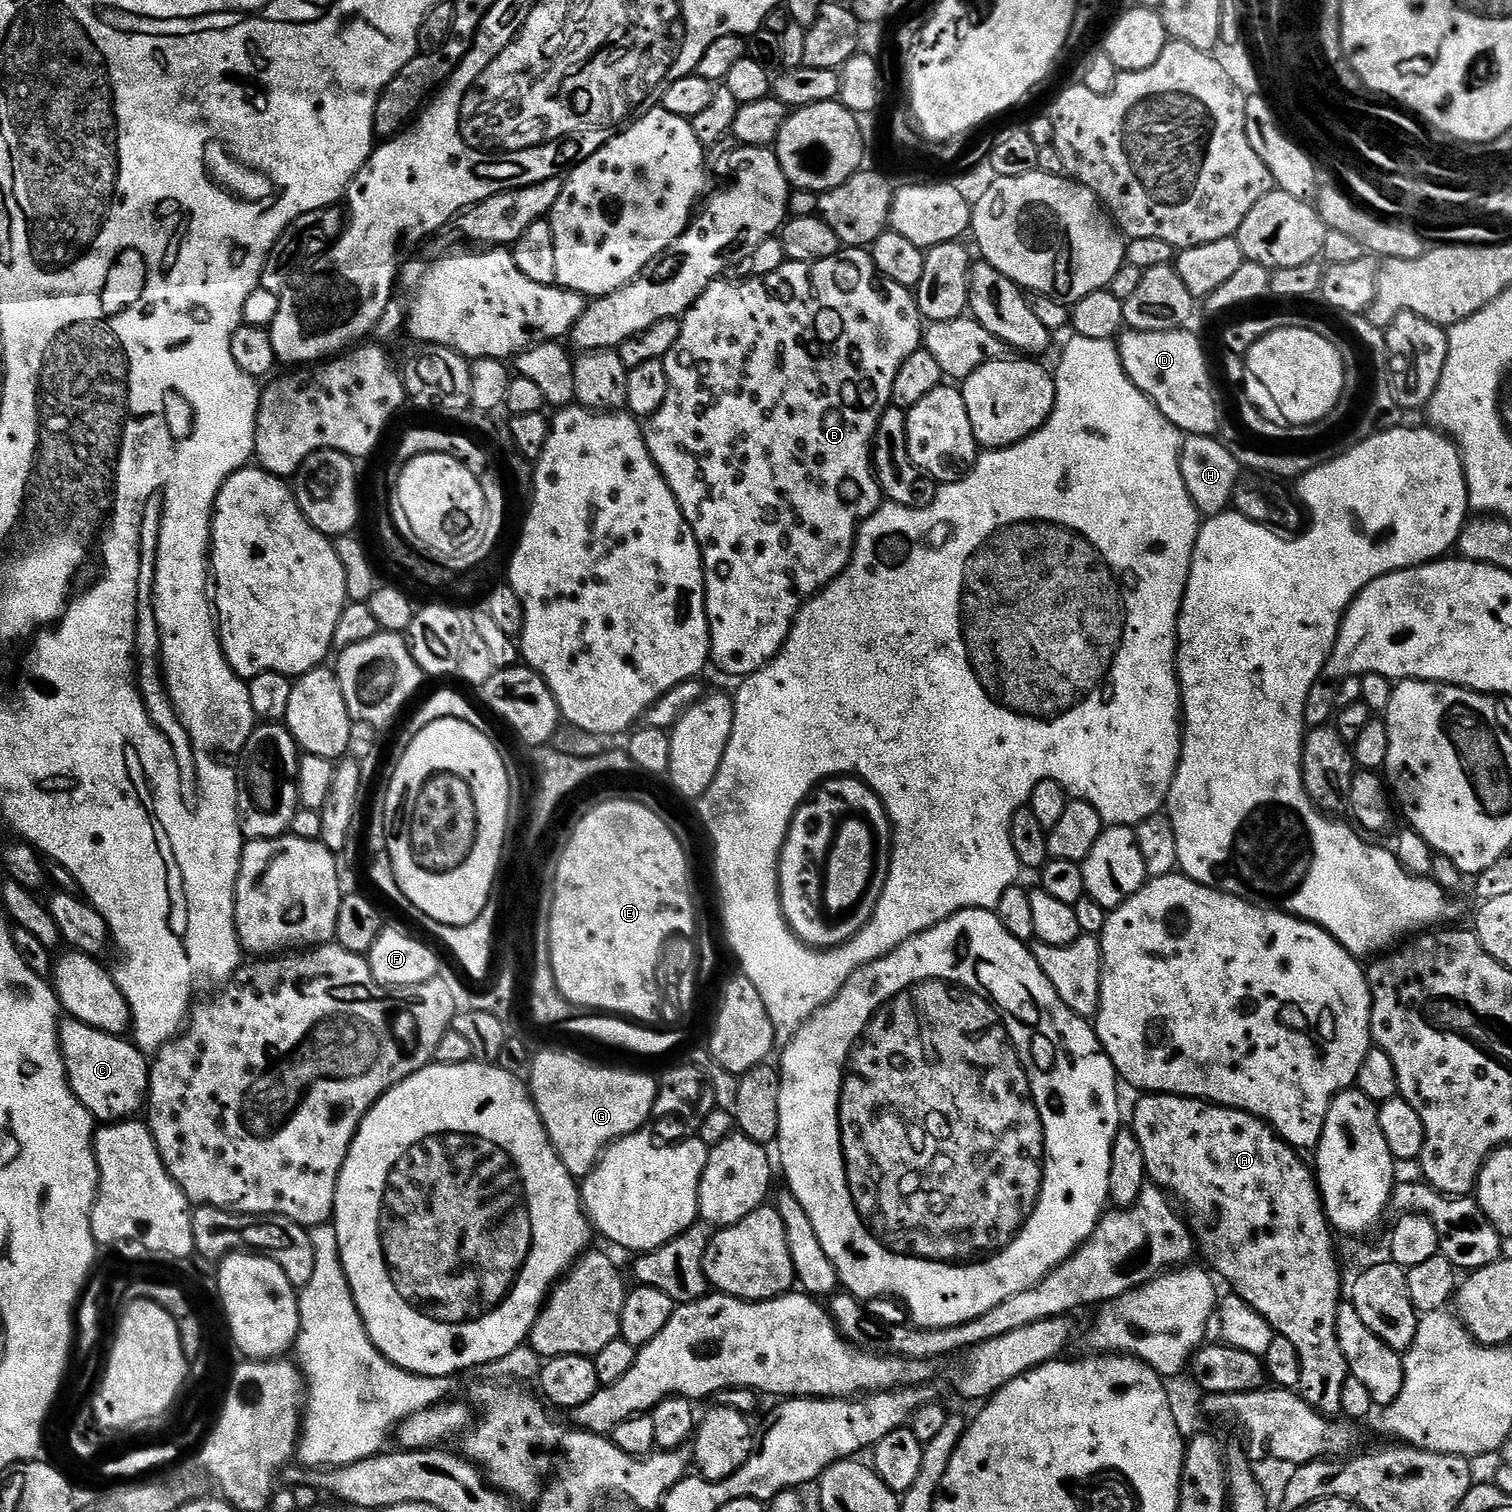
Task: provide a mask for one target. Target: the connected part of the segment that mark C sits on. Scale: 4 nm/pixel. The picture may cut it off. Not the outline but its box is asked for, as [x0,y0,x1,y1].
[60,1018,150,1122]

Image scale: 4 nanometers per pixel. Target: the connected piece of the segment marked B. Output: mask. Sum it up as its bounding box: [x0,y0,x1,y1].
[642,248,922,678]

